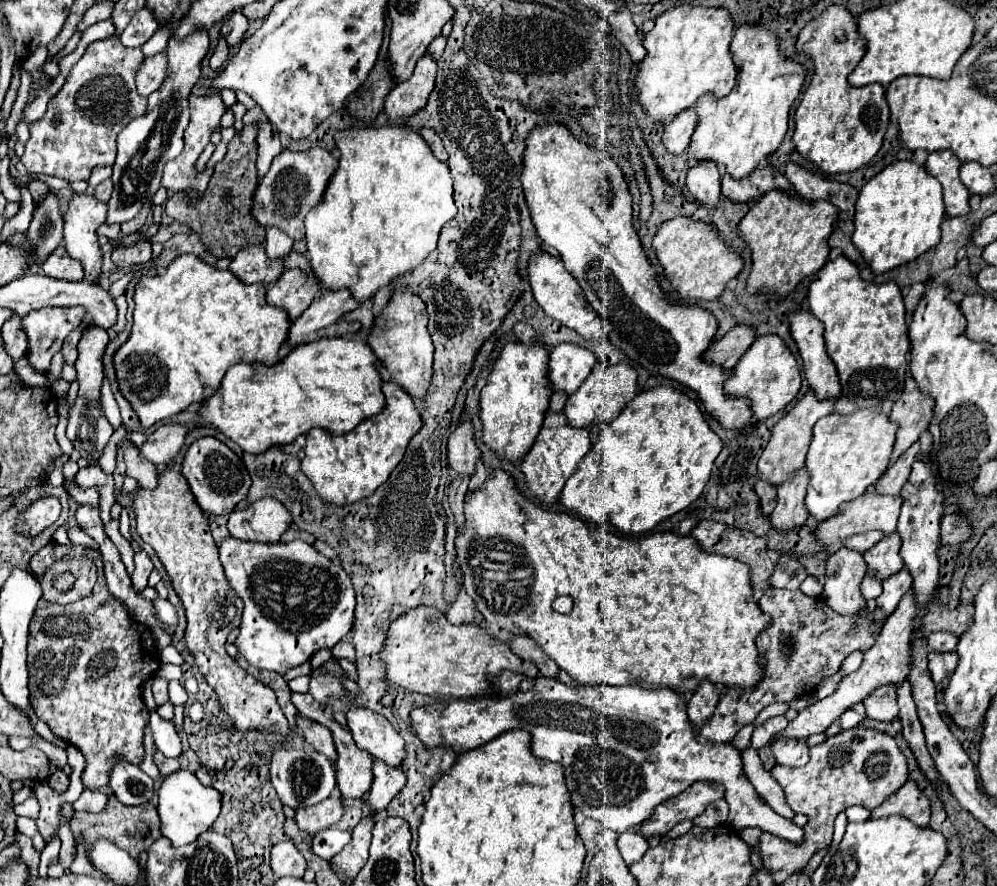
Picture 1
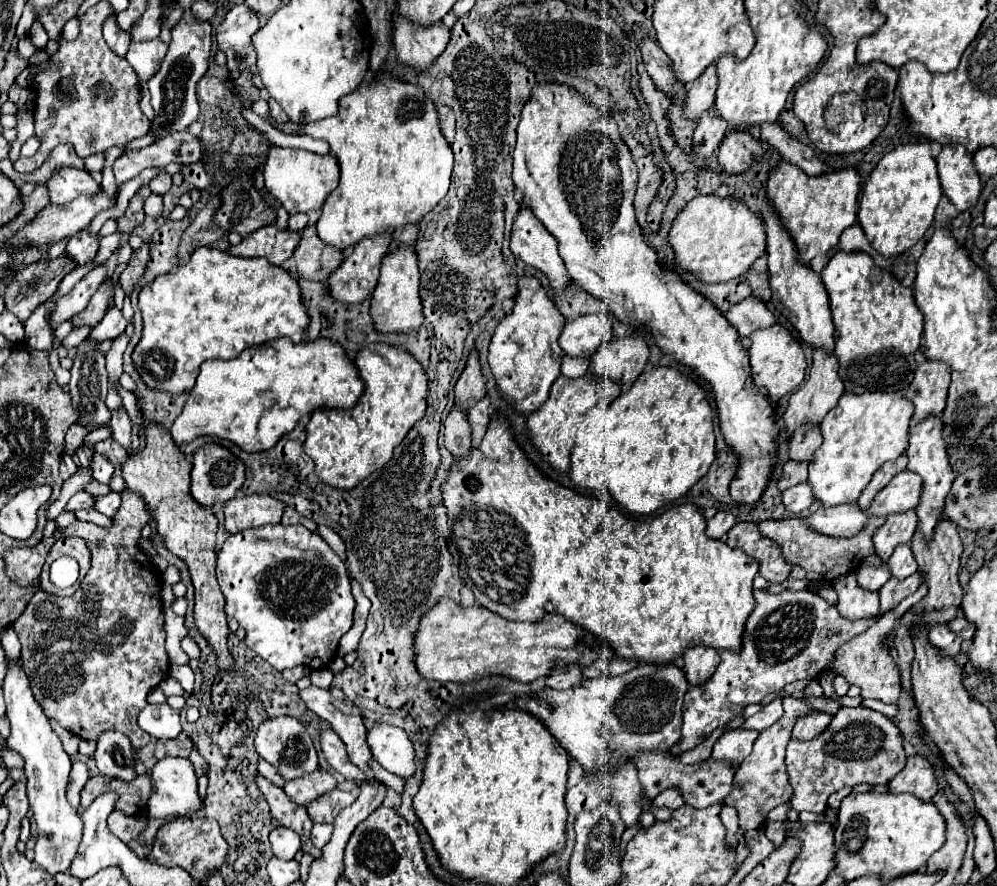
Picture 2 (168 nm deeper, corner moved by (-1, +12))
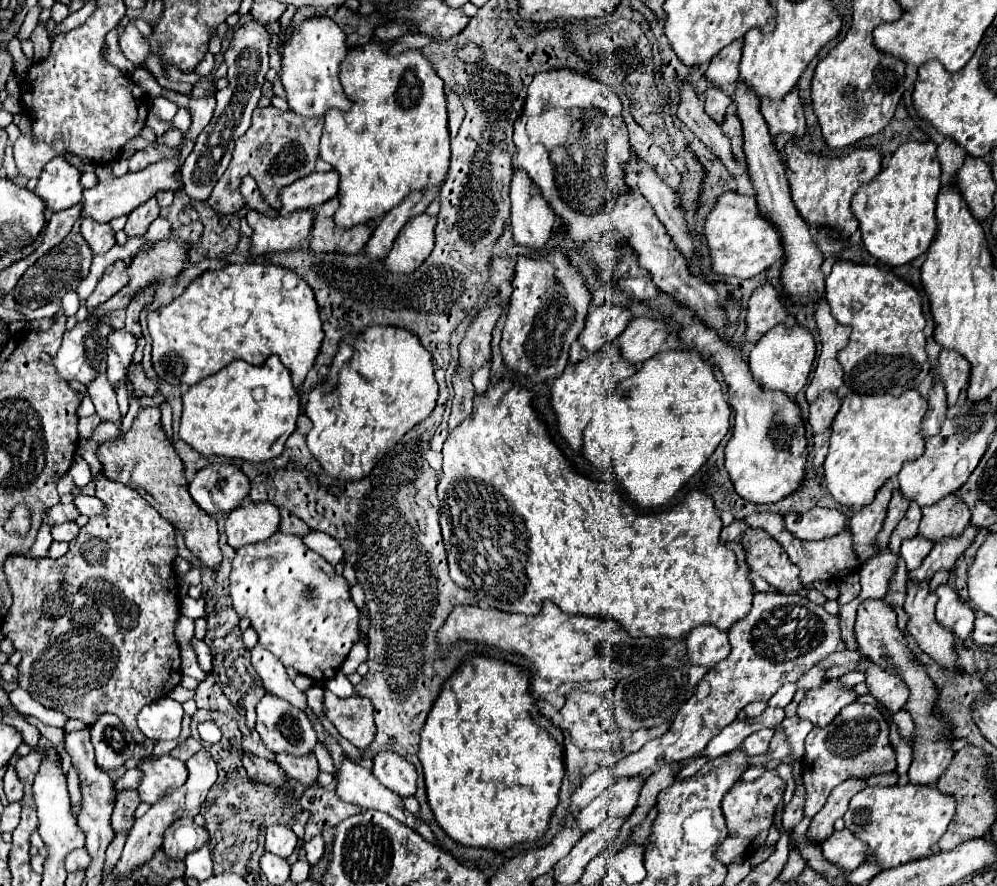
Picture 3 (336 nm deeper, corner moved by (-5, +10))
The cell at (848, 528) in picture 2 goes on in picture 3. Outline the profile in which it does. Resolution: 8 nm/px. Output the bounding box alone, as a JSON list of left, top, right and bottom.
[783,509,845,541]

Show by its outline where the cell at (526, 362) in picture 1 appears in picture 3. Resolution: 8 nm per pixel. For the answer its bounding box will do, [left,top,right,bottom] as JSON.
[501,249,591,381]

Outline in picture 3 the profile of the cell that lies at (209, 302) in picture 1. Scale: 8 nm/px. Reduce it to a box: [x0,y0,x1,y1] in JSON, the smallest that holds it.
[147,261,323,389]

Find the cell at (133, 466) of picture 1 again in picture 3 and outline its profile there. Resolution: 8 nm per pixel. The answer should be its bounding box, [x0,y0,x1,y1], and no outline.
[87,375,119,421]

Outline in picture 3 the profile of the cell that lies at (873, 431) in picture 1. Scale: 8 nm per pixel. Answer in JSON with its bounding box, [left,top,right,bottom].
[825,389,927,509]

